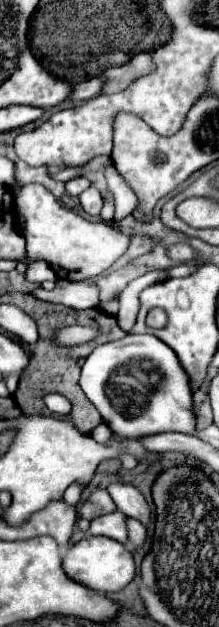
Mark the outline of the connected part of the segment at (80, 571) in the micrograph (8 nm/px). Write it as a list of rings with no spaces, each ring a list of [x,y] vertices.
[[[86,536],[86,538],[82,538],[80,542],[76,542],[66,552],[62,564],[64,564],[66,574],[72,580],[76,580],[76,582],[100,592],[100,594],[118,592],[128,582],[132,582],[134,576],[136,576],[136,566],[134,566],[134,558],[132,558],[130,550],[124,544],[120,544],[112,538],[106,538],[106,536]]]

